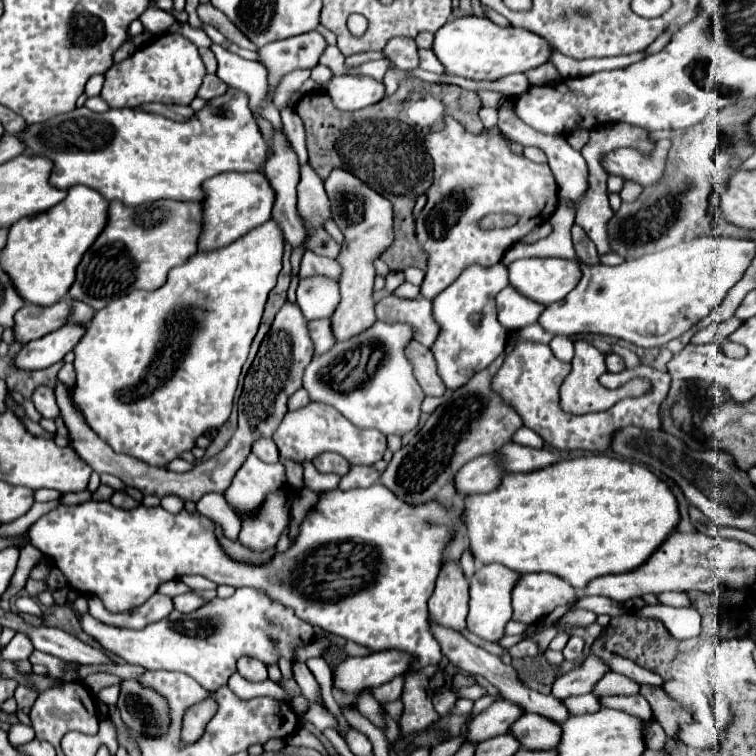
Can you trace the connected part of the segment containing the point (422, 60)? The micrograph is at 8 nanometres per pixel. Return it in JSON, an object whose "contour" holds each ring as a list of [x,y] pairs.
{"contour":[[[419,48],[419,68],[429,70],[429,72],[435,72],[435,74],[441,74],[443,72],[443,66],[435,58],[433,50],[425,50],[425,48]]]}

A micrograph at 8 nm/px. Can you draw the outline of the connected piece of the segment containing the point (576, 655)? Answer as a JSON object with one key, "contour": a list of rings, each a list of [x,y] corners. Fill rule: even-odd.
{"contour":[[[571,636],[565,650],[563,650],[563,656],[569,662],[583,662],[583,658],[585,658],[585,640],[579,638],[579,636]]]}

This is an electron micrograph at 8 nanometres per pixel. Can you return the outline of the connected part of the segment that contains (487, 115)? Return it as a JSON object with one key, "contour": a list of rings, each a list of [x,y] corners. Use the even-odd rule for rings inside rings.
{"contour":[[[483,106],[483,108],[479,110],[479,118],[481,118],[481,122],[483,122],[485,128],[493,128],[493,126],[497,124],[497,108],[487,108],[487,106]]]}

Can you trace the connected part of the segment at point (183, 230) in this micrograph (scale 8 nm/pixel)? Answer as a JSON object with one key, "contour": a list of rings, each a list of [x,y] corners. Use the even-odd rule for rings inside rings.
{"contour":[[[157,200],[141,206],[125,206],[109,202],[109,216],[103,232],[83,254],[77,266],[77,278],[69,290],[73,300],[81,300],[101,310],[119,296],[133,290],[157,290],[165,284],[167,272],[197,252],[197,236],[201,230],[201,204]]]}

